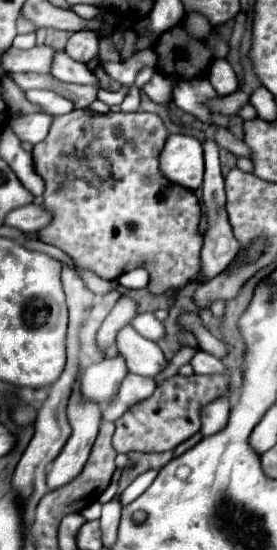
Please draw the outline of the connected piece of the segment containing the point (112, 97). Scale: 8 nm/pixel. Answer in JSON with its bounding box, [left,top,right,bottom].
[97,87,128,106]

